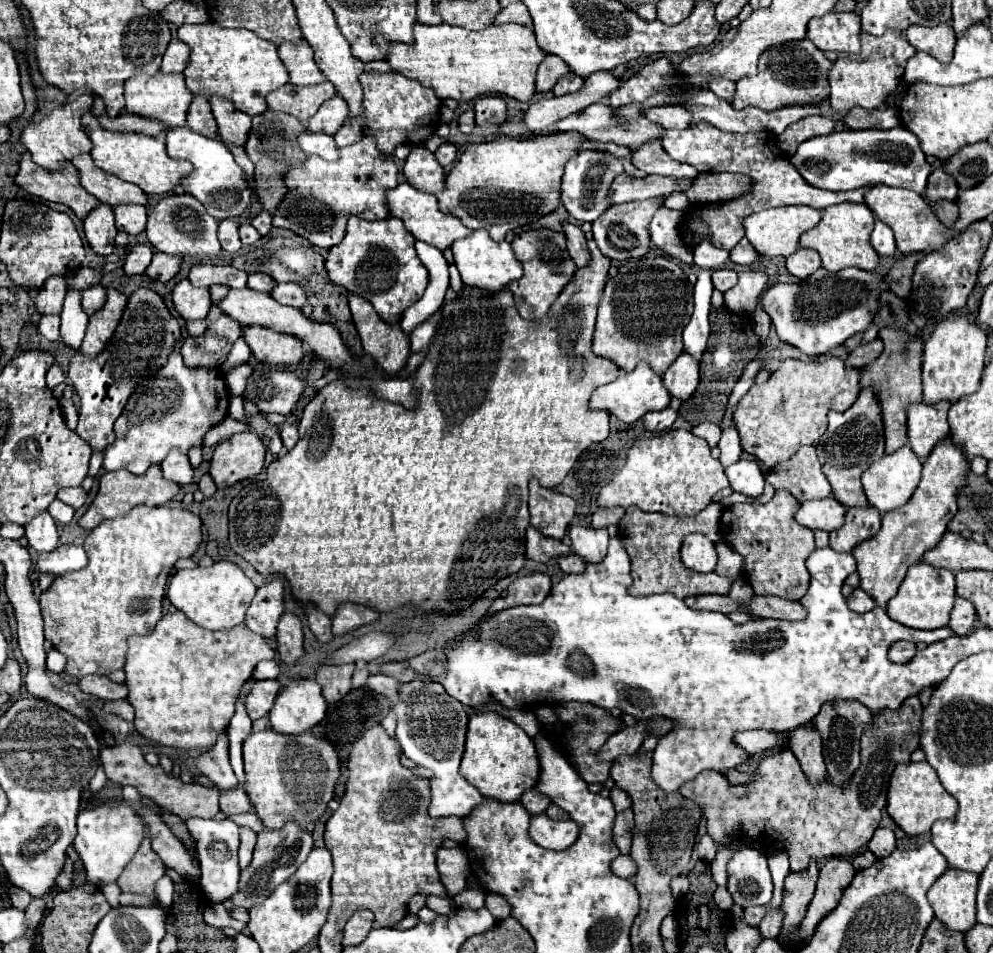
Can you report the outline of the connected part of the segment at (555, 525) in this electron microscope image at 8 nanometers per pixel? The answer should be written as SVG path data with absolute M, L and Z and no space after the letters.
M530 478L530 524L538 528L544 536L560 540L566 534L568 524L574 518L576 502L556 492L554 488L544 488L536 478Z

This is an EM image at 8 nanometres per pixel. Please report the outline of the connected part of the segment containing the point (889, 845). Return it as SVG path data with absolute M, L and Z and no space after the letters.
M878 828L872 836L872 840L868 842L868 850L876 856L876 858L884 858L890 856L892 850L896 848L896 838L894 832L890 828Z

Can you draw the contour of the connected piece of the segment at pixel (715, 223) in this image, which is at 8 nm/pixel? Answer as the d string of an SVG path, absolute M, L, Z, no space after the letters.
M698 124L690 126L686 130L666 130L662 138L662 146L666 154L672 160L686 162L698 170L698 174L704 172L730 172L730 174L742 174L750 178L748 192L740 194L738 198L726 200L726 202L714 202L714 204L694 204L684 218L682 224L682 240L686 246L696 248L702 240L708 240L722 250L732 250L740 238L742 238L742 220L758 210L776 208L776 206L788 206L788 204L806 204L816 210L824 210L828 206L840 204L840 202L858 202L862 204L862 196L868 188L848 190L846 194L820 190L810 186L798 170L788 162L776 145L776 136L772 132L748 132L748 134L730 134L722 132L710 124Z

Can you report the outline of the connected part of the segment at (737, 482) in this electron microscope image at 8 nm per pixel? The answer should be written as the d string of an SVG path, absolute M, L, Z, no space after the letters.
M740 458L726 468L726 476L730 480L730 488L748 498L758 498L764 490L764 474L754 460Z

